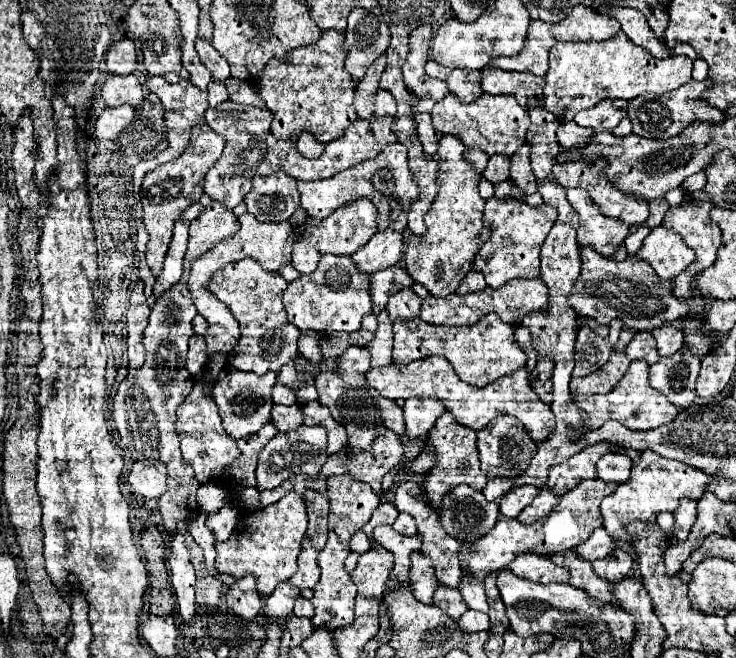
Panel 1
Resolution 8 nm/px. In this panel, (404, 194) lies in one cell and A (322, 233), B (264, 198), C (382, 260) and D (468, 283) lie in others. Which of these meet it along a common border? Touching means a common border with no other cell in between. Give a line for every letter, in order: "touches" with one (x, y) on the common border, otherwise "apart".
A: touches (349, 204)
B: touches (297, 189)
C: touches (394, 230)
D: apart

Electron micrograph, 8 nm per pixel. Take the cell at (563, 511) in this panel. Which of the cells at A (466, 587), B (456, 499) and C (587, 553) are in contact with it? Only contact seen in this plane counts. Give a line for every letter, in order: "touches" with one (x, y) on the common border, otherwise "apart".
A: touches (473, 576)
B: touches (485, 534)
C: touches (589, 536)

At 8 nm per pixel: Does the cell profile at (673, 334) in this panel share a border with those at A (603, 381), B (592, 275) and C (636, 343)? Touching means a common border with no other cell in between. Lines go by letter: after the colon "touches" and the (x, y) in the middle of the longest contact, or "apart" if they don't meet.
A: apart
B: touches (661, 325)
C: touches (656, 344)

